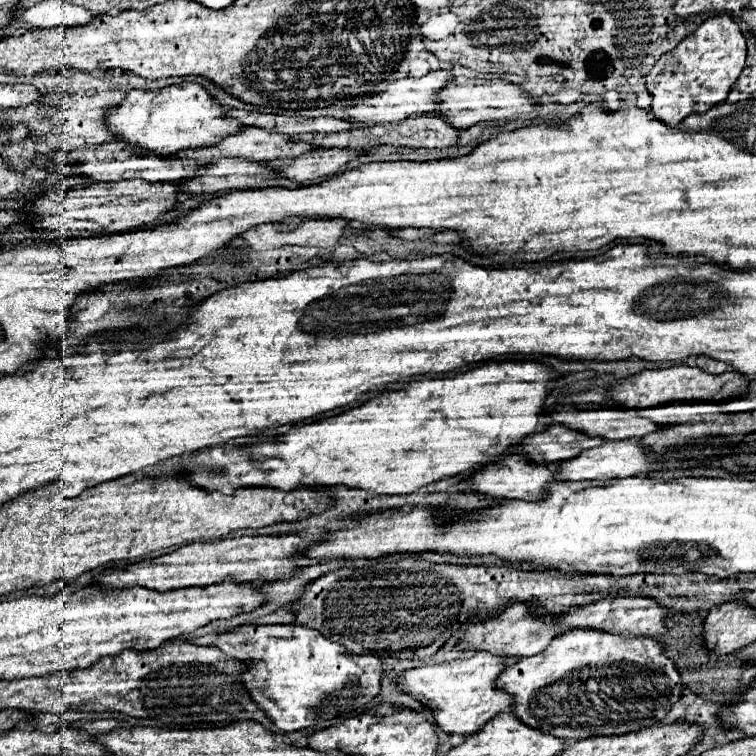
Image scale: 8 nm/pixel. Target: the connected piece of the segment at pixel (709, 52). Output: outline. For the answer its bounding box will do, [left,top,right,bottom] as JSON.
[647,15,745,127]

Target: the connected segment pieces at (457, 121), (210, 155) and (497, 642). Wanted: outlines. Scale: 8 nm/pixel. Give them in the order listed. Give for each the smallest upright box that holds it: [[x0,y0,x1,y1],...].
[[433,77,539,131],[175,127,311,165],[457,603,559,657]]

